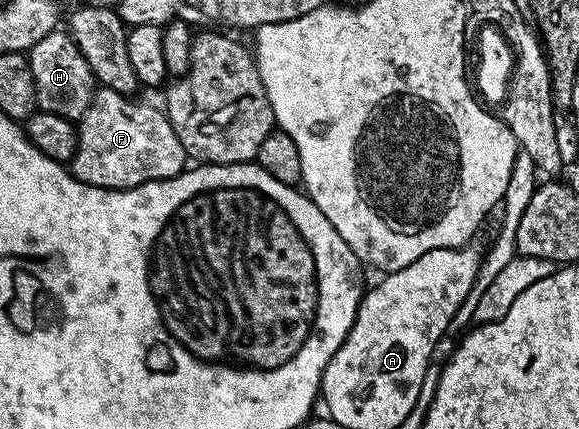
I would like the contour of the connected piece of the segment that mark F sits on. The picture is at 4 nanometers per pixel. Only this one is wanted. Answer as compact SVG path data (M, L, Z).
M99 88L95 92L92 103L77 122L78 146L72 162L72 172L76 179L105 189L135 189L149 181L175 177L187 168L186 152L165 112L159 106L157 109L154 105L134 100L138 99L111 89Z

